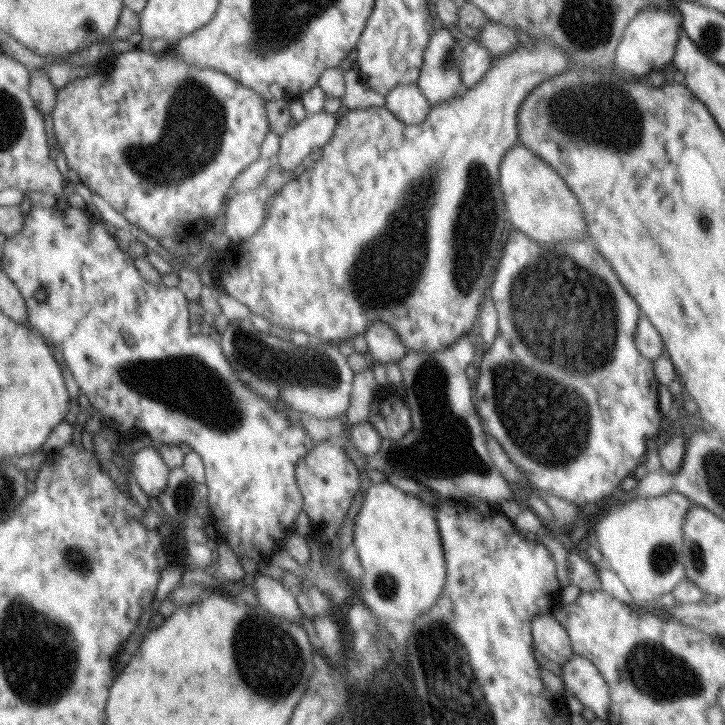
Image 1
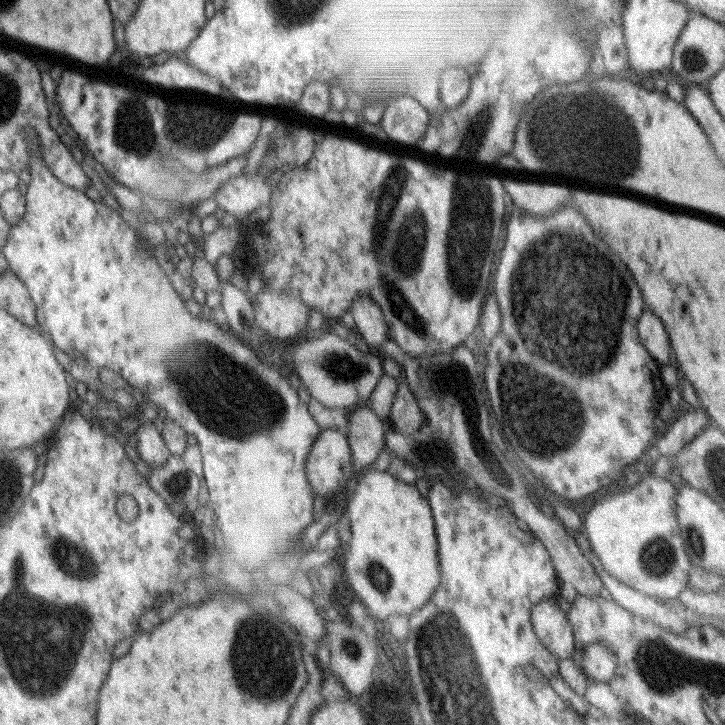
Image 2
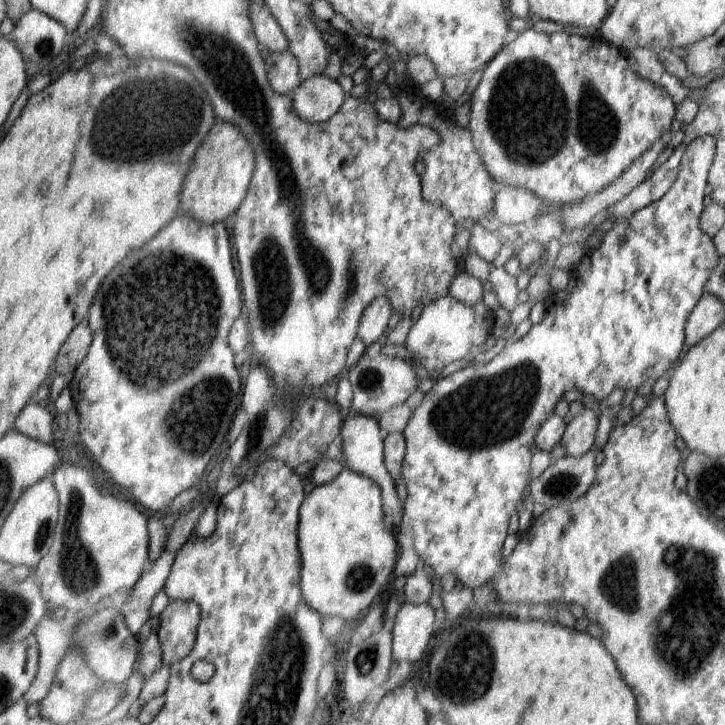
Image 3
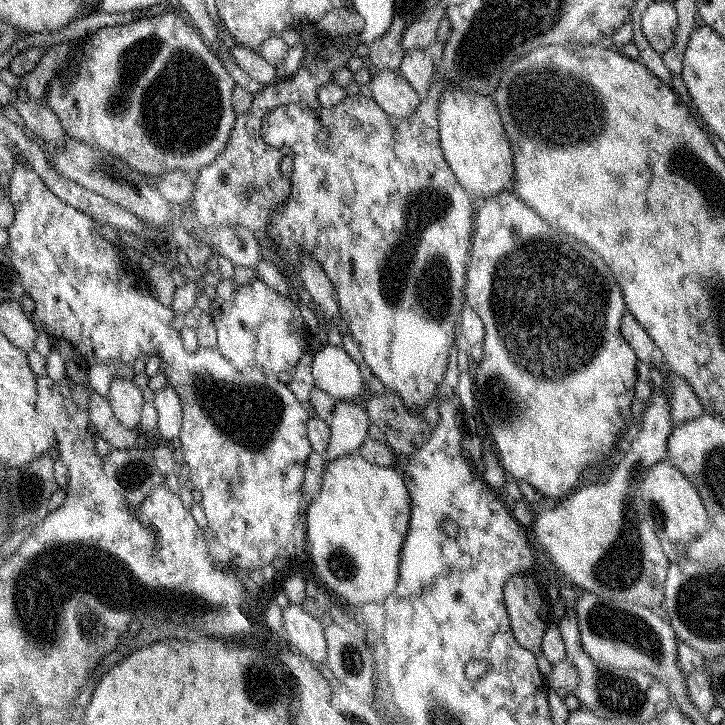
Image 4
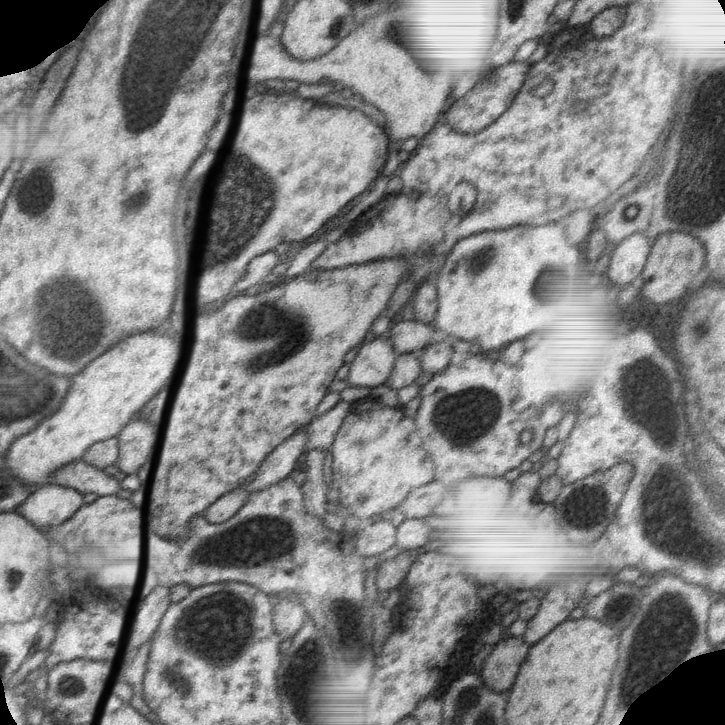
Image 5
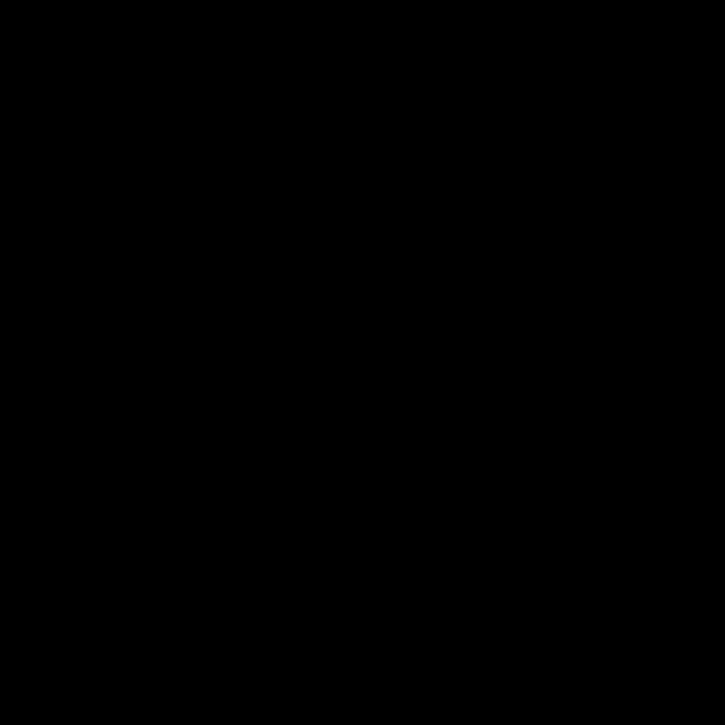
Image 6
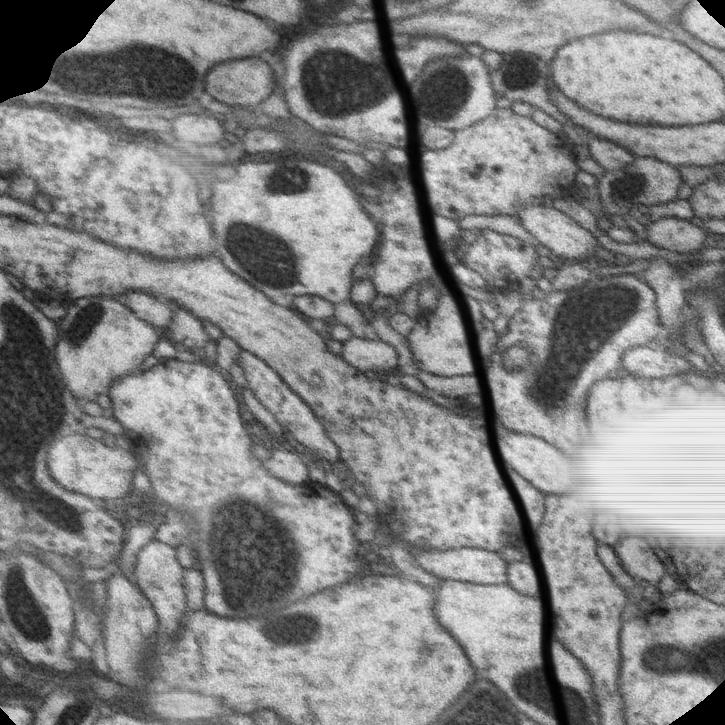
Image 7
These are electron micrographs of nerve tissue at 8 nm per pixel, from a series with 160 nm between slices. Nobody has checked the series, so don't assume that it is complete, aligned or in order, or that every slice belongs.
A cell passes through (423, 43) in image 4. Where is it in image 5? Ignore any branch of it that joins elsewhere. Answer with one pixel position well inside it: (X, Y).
(78, 474)

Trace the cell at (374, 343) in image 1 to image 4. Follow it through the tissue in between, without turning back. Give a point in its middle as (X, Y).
(316, 280)

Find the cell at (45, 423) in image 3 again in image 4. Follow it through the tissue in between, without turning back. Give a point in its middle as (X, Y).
(684, 406)

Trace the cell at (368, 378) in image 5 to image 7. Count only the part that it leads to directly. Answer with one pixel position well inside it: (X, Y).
(365, 355)

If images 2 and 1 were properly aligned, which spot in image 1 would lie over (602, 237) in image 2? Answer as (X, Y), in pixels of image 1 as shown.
(598, 254)

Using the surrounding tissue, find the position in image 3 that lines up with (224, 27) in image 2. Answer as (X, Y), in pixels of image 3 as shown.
(495, 8)

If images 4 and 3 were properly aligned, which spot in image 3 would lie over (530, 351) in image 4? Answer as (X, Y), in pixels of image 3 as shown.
(184, 360)

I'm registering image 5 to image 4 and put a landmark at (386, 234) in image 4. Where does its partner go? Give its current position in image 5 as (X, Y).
(225, 387)

